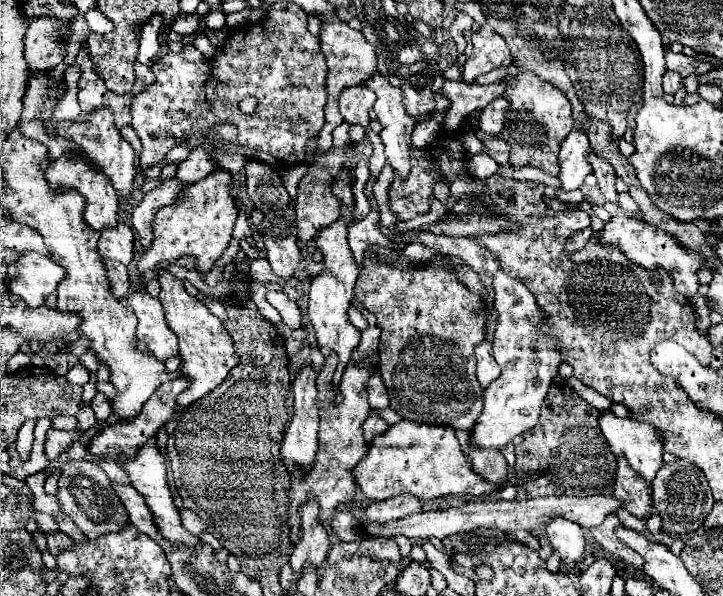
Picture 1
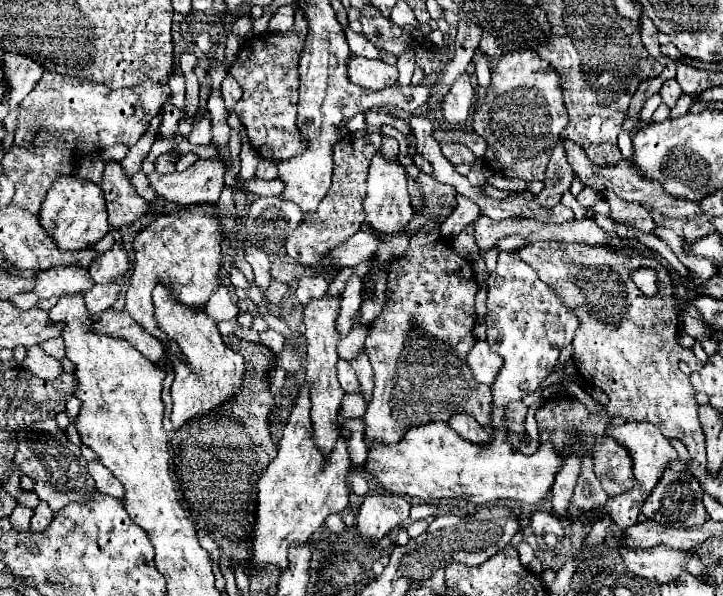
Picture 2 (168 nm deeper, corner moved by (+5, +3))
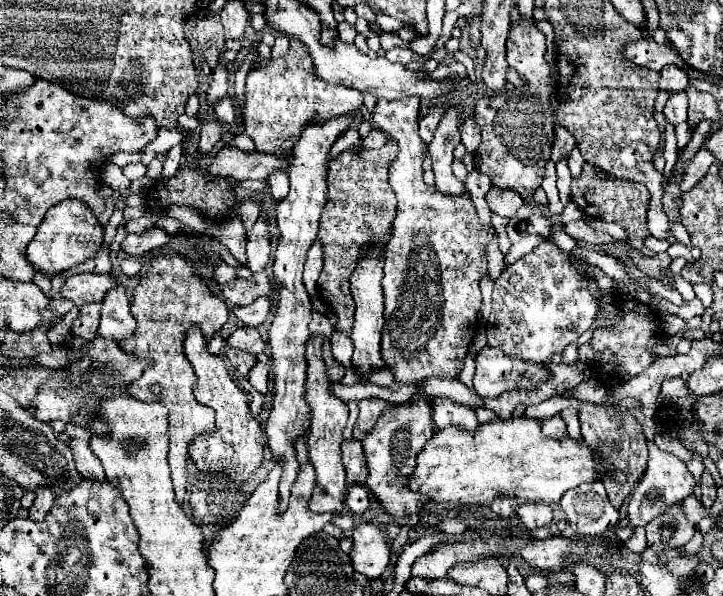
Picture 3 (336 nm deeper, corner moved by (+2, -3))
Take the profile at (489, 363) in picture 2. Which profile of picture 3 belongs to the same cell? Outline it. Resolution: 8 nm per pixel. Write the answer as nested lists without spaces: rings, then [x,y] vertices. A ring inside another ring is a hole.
[[[483,347],[475,357],[473,389],[481,397],[499,397],[503,391],[517,387],[537,387],[547,377],[543,365],[529,365],[517,357],[505,355],[501,349]]]

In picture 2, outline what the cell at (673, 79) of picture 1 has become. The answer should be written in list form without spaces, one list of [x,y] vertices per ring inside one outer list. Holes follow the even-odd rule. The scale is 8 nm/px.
[[[676,79],[666,81],[666,83],[662,85],[662,89],[660,89],[662,103],[664,103],[664,105],[668,105],[670,109],[676,105],[676,101],[680,99],[680,95],[682,95],[682,89],[680,89],[680,85],[678,85],[678,81],[676,81]]]

